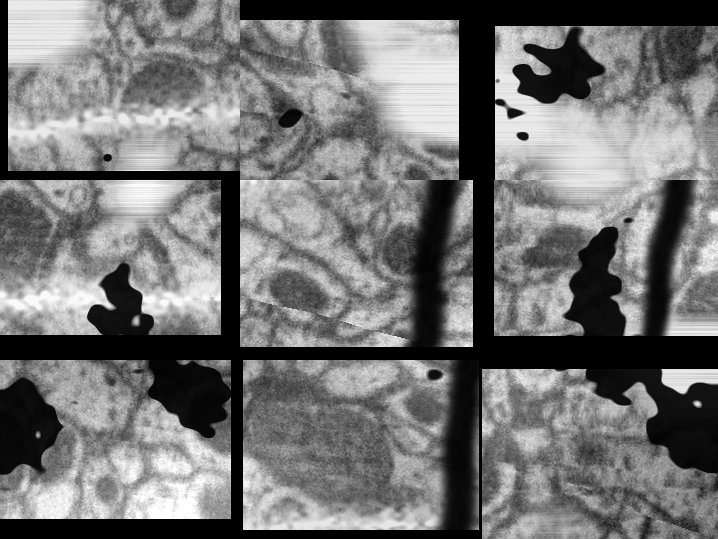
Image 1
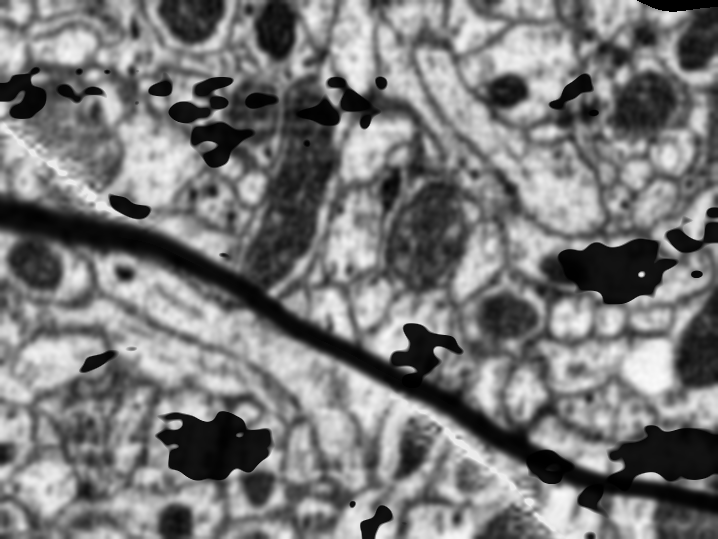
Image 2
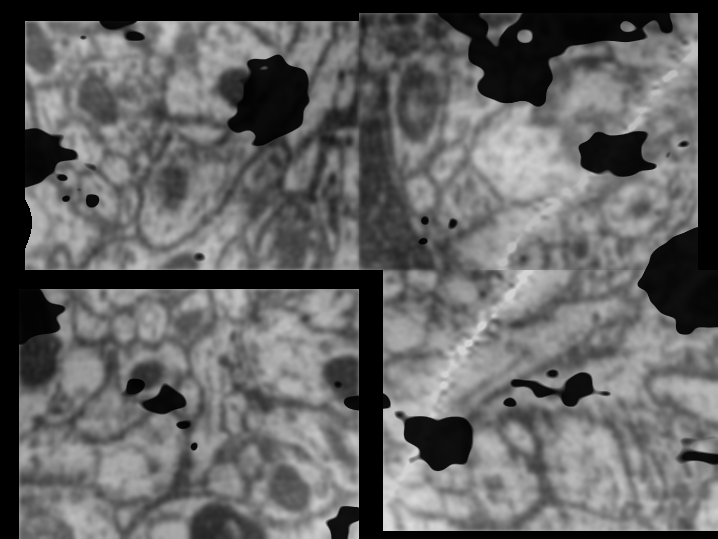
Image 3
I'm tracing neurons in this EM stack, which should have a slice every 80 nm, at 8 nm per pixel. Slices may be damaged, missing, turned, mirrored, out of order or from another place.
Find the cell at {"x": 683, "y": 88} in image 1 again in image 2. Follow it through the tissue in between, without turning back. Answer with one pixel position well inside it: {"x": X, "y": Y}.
{"x": 511, "y": 313}

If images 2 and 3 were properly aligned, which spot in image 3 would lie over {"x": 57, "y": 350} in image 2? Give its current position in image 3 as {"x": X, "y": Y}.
{"x": 688, "y": 379}

